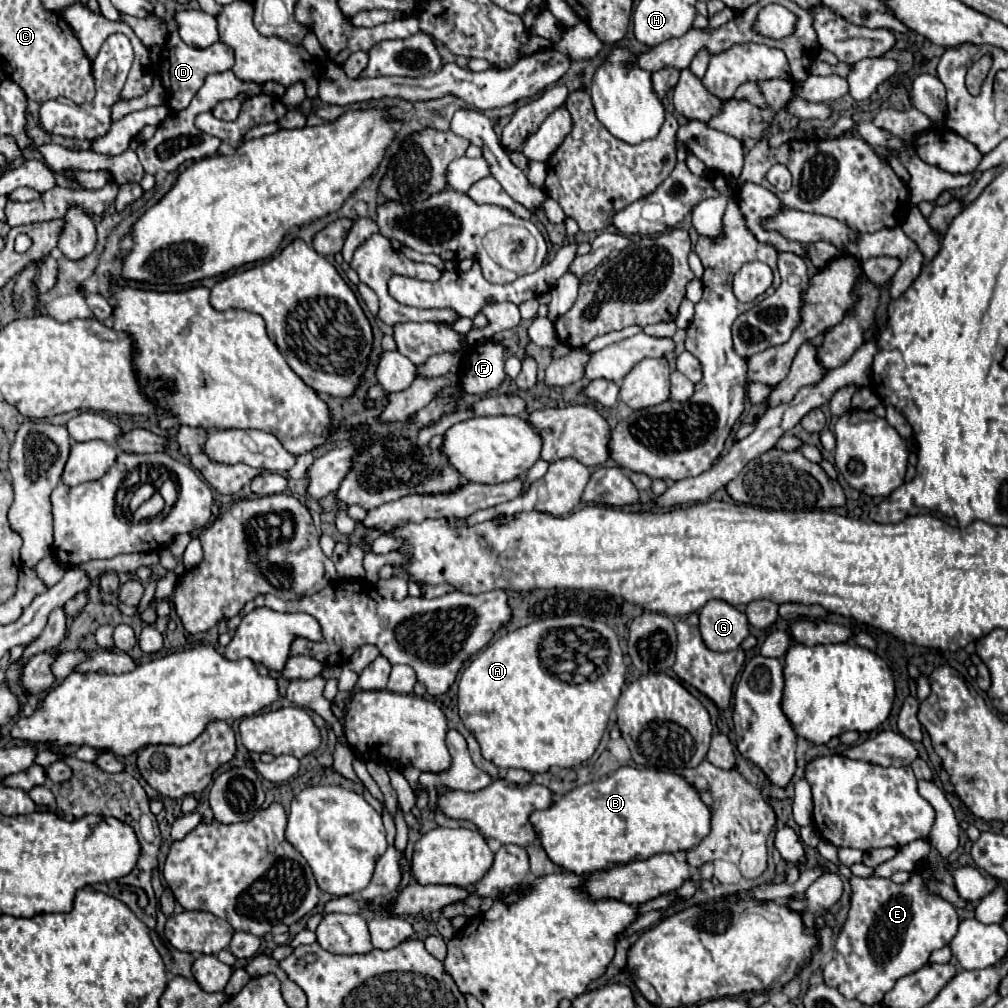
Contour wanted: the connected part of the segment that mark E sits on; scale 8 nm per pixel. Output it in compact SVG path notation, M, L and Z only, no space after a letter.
M912 871L912 877L902 885L896 885L890 879L850 877L852 905L842 925L840 939L836 939L834 957L824 967L824 983L836 987L846 999L858 999L864 1005L874 1005L882 1001L882 997L894 987L900 977L924 967L932 951L950 945L958 931L960 919L952 903L930 891L932 885L934 881L924 879L922 871Z

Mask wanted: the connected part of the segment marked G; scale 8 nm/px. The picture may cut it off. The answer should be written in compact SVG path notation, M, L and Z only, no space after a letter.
M712 599L700 611L700 633L712 651L732 651L750 635L748 619L726 601Z

